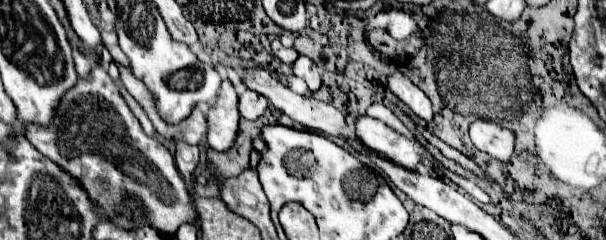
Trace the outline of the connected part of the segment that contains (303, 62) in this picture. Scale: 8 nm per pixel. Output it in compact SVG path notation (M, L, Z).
M300 55L300 57L296 59L296 63L292 65L292 69L294 69L294 75L296 75L296 77L300 77L300 79L306 81L306 85L308 85L310 91L320 89L322 79L320 79L320 73L318 73L318 67L314 65L314 61L310 61L308 57Z

